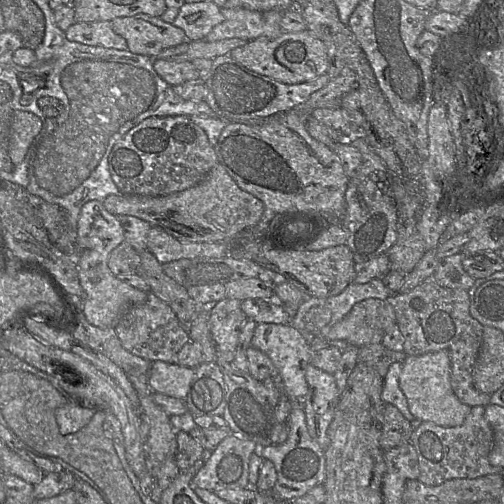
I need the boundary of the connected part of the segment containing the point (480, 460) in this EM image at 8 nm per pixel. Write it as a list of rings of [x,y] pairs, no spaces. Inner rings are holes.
[[[473,406],[460,426],[443,427],[433,422],[423,421],[413,428],[410,443],[418,457],[419,476],[417,480],[428,486],[437,486],[451,479],[475,479],[493,473],[501,473],[502,468],[489,462],[489,454],[494,443],[494,434],[485,419],[485,407]]]

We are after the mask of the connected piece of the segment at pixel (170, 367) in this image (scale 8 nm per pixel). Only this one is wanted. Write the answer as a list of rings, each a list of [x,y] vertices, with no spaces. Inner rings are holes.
[[[154,361],[148,372],[148,385],[155,393],[185,400],[195,375],[194,369],[177,363]]]

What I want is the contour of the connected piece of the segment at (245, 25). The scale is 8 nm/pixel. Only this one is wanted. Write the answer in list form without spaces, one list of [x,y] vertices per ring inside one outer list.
[[[244,8],[221,9],[224,20],[203,39],[208,42],[238,38],[248,41],[258,37],[275,39],[283,31],[280,22],[283,12],[251,11]]]

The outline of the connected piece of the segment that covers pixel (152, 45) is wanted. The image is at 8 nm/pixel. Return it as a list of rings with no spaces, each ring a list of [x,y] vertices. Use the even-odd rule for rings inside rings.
[[[137,14],[111,21],[113,31],[127,42],[131,53],[157,58],[165,49],[187,42],[183,30],[160,17]]]

